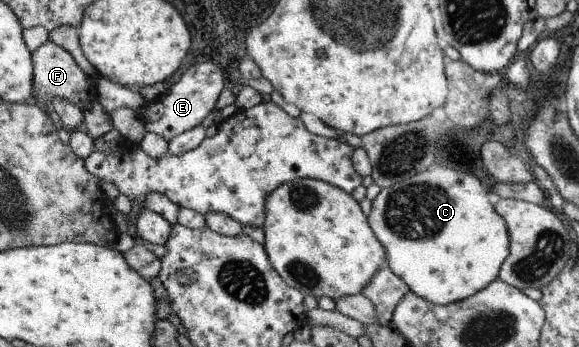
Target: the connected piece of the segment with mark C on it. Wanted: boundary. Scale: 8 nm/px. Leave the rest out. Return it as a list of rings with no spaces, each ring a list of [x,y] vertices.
[[[437,164],[435,170],[382,188],[372,200],[368,223],[385,249],[390,271],[417,296],[448,305],[489,286],[509,254],[508,230],[495,212],[494,202],[485,183],[475,175]]]

